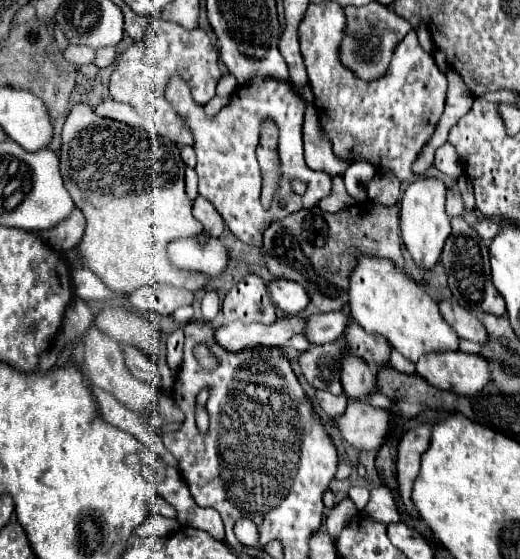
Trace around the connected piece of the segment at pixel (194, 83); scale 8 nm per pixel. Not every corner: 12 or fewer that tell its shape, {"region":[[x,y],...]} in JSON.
{"region":[[149,17],[117,57],[109,93],[179,147],[189,127],[165,103],[169,77],[215,97],[219,51],[199,27]]}

